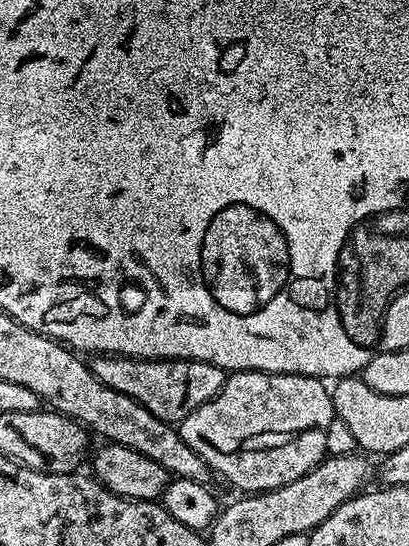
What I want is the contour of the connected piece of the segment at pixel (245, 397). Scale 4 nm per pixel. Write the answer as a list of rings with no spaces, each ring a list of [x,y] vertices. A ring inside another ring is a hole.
[[[236,370],[228,373],[225,384],[213,400],[201,404],[189,416],[178,423],[181,440],[205,460],[212,475],[224,478],[233,489],[244,495],[261,494],[264,490],[276,490],[285,484],[293,484],[322,462],[325,448],[325,432],[335,419],[335,409],[328,383],[321,378],[300,374],[270,374],[256,370]]]

